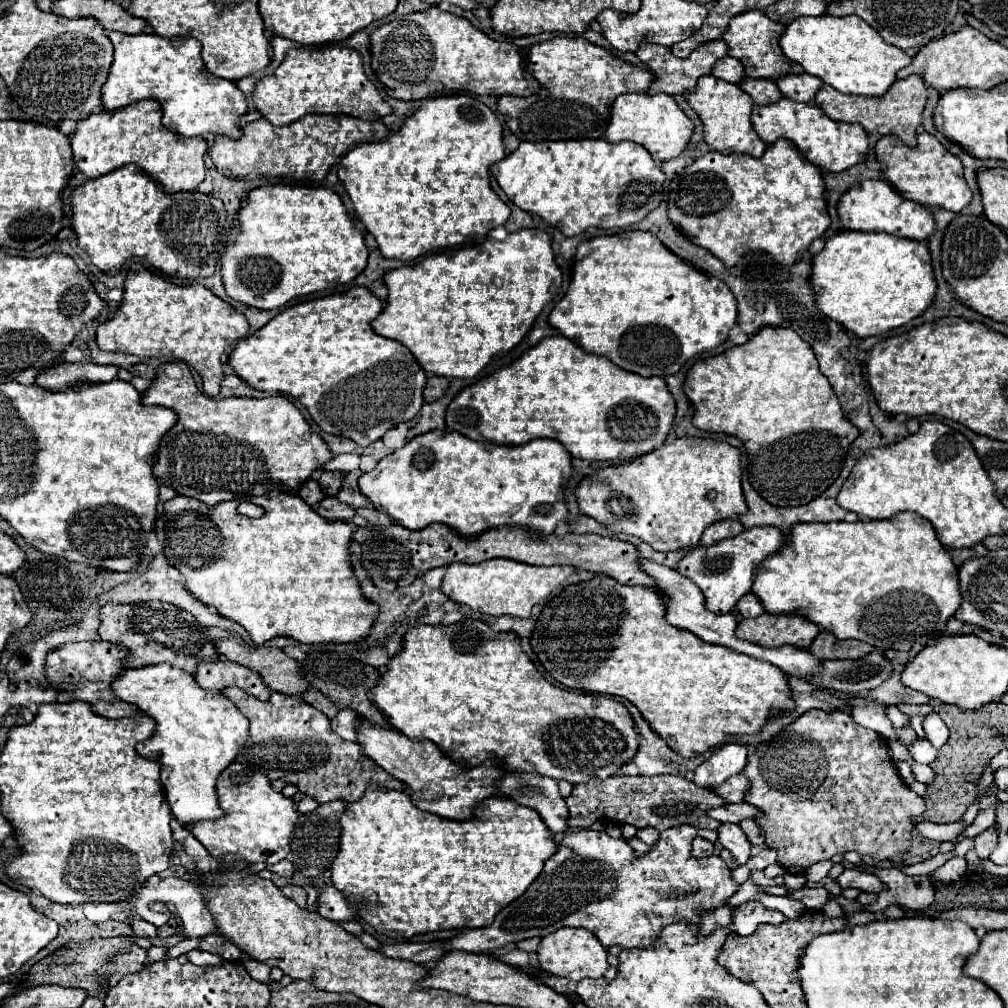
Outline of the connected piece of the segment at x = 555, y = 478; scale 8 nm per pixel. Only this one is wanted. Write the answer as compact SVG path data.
M428 431L416 435L402 449L390 453L378 465L358 479L364 497L382 513L390 515L406 529L424 529L432 523L442 523L454 529L464 539L476 539L488 529L516 525L526 527L536 535L552 535L560 521L568 519L564 501L564 485L572 477L572 457L554 439L534 439L524 445L504 447L489 441L472 441L456 431Z

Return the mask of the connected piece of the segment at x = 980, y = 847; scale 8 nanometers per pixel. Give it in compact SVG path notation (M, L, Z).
M994 823L992 827L984 829L980 835L974 837L974 851L978 853L980 859L988 859L988 855L996 849L998 835L1000 835L1000 827Z

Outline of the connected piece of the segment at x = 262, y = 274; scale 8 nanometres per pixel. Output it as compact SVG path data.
M258 187L246 197L246 205L240 209L236 221L240 229L236 235L230 237L226 255L222 257L222 279L226 293L234 301L250 307L278 309L296 297L352 283L364 271L368 261L368 249L364 245L362 231L356 229L354 219L346 211L342 199L326 187Z

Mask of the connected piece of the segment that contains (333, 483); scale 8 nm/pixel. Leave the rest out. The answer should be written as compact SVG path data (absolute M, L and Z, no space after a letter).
M322 471L318 483L322 485L322 491L326 495L336 495L342 489L344 473L340 473L340 471Z

